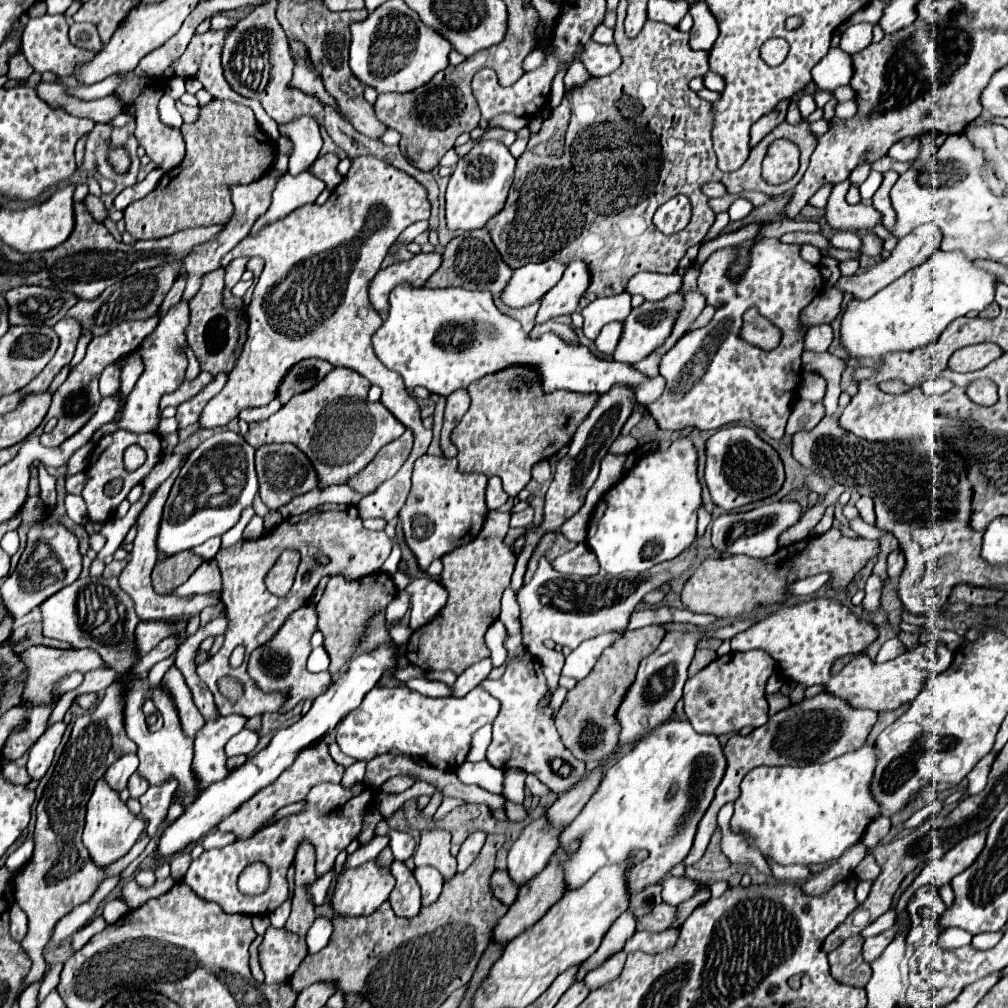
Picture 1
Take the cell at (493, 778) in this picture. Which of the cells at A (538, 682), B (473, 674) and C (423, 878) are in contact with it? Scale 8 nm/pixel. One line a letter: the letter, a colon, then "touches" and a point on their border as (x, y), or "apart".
A: touches (493, 765)
B: apart
C: apart

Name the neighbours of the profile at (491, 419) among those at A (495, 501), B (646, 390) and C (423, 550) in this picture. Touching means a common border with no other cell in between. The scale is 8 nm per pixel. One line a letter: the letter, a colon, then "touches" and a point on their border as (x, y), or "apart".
A: touches (501, 484)
B: touches (538, 379)
C: touches (468, 472)

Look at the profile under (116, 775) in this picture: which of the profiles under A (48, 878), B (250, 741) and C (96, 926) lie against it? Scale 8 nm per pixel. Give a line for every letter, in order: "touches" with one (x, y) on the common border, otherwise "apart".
A: touches (127, 752)
B: apart
C: apart

